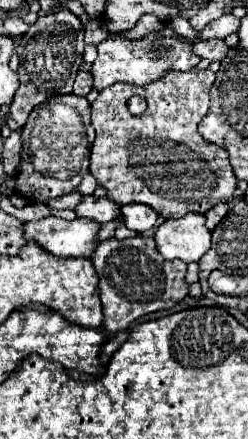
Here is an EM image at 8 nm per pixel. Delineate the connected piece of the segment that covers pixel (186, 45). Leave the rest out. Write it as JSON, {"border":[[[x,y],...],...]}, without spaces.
{"border":[[[162,22],[162,28],[156,32],[150,32],[138,40],[128,38],[126,34],[108,34],[106,40],[98,44],[98,58],[92,64],[92,76],[94,76],[94,88],[102,90],[116,82],[146,86],[158,78],[162,78],[166,72],[188,72],[196,68],[200,62],[200,56],[194,54],[194,42],[182,38],[172,30],[168,22]]]}

